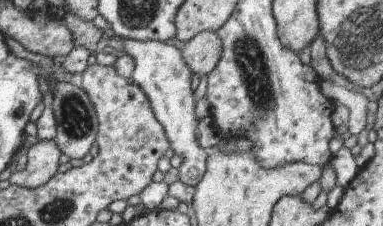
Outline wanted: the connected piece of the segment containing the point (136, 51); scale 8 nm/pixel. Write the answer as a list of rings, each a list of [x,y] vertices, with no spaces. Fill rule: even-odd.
[[[121,39],[123,52],[133,59],[133,71],[130,75],[133,83],[143,91],[156,120],[163,127],[171,151],[181,158],[177,179],[186,186],[199,183],[205,171],[206,150],[197,142],[197,132],[204,126],[204,120],[197,121],[191,89],[191,71],[183,61],[179,48],[157,40],[139,41]]]

